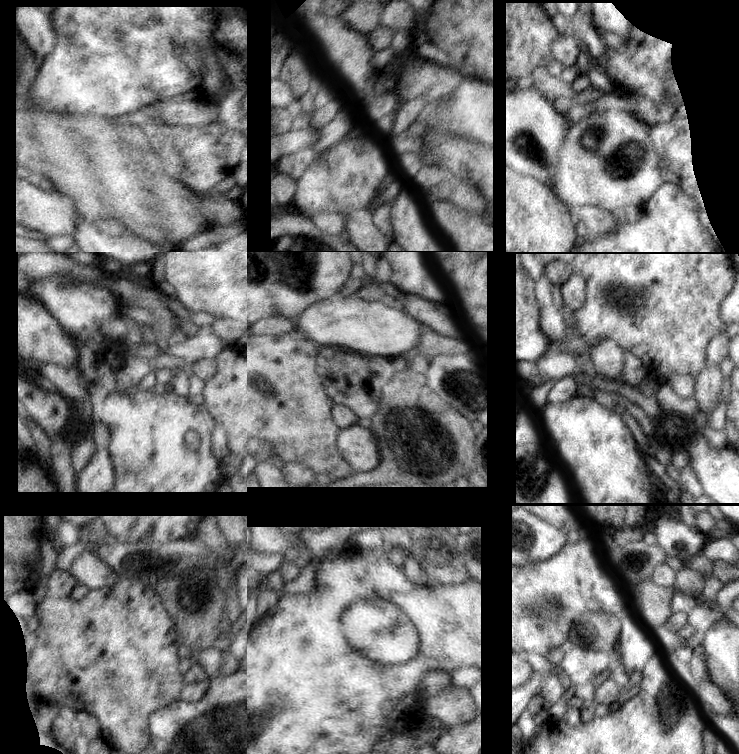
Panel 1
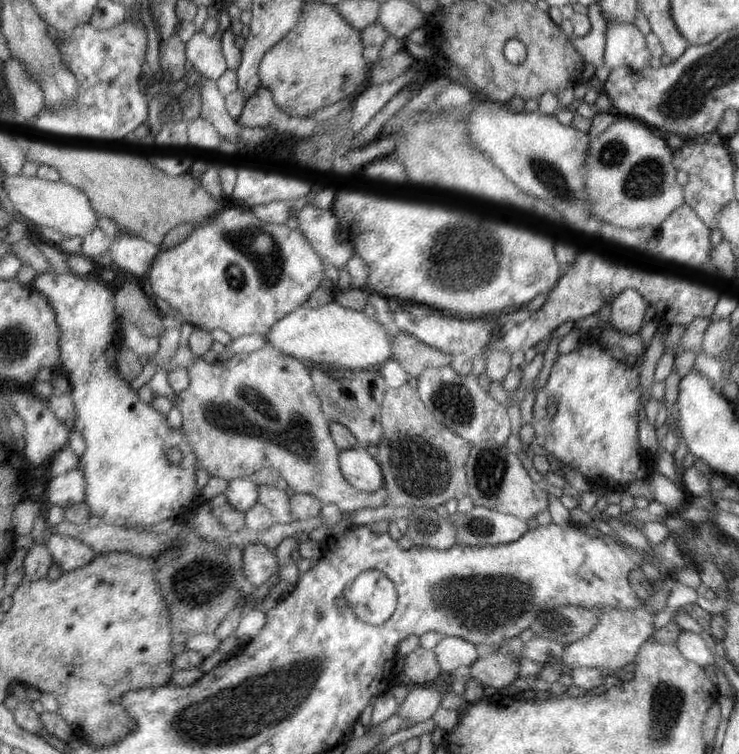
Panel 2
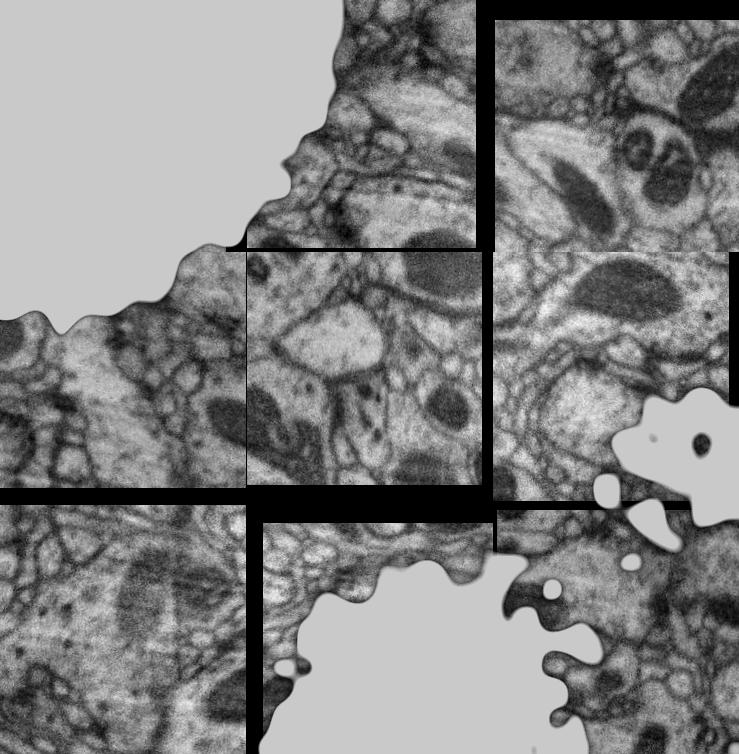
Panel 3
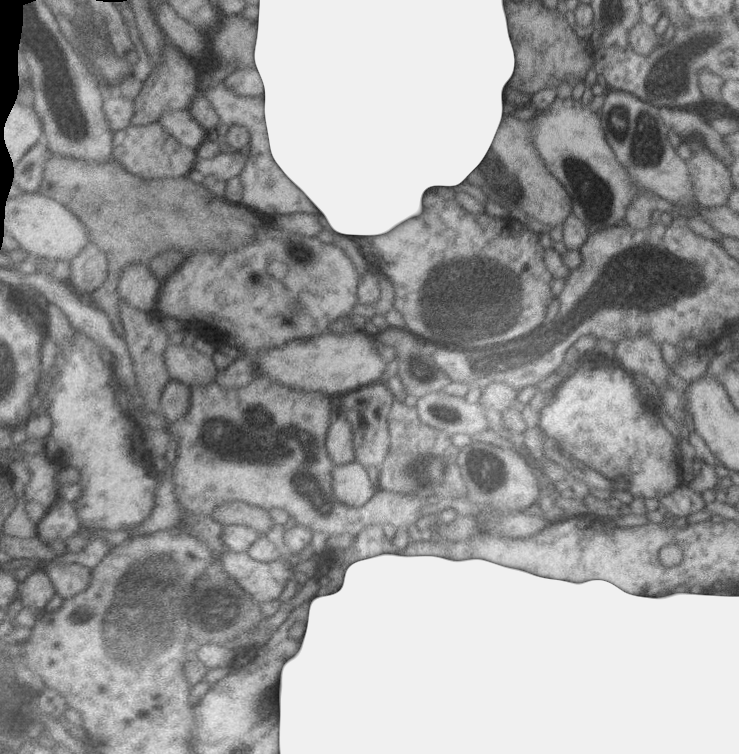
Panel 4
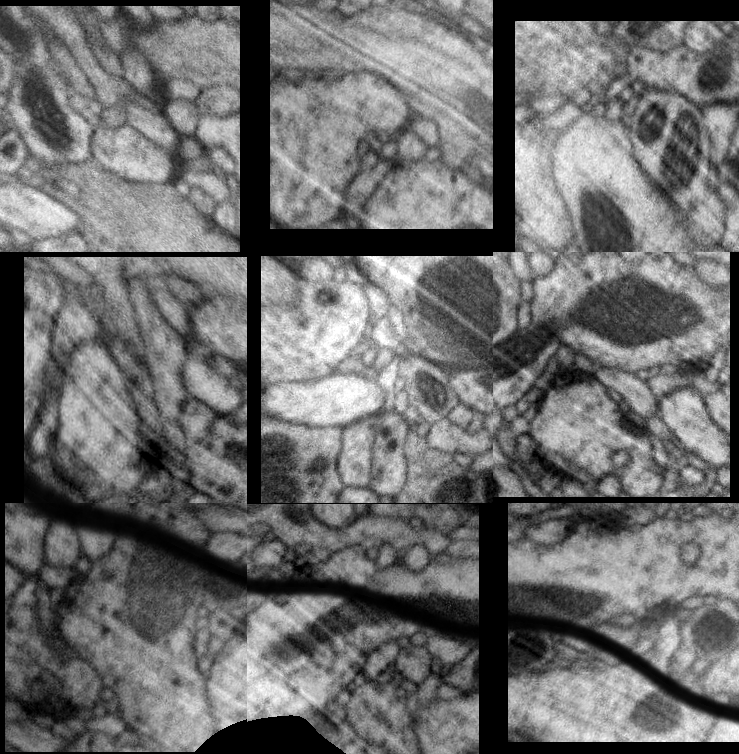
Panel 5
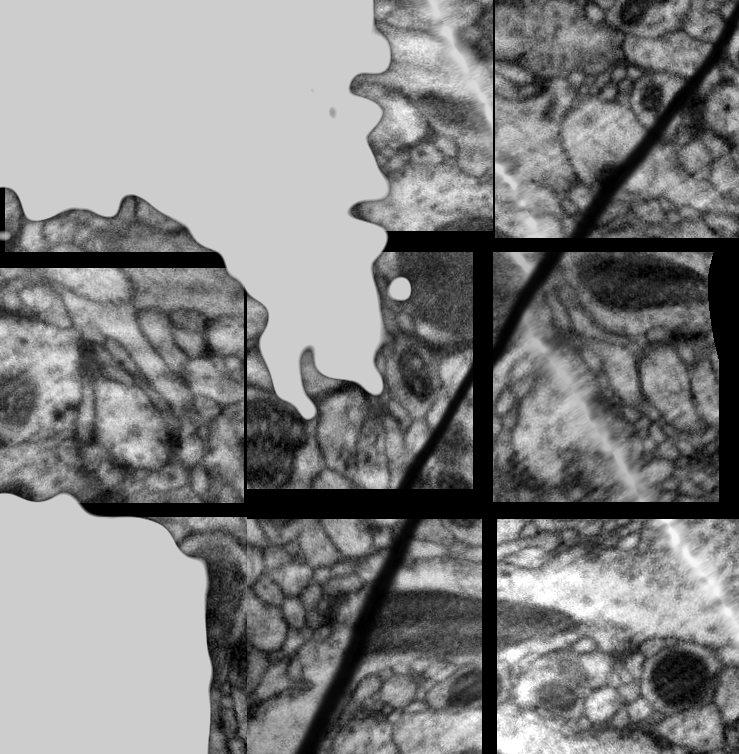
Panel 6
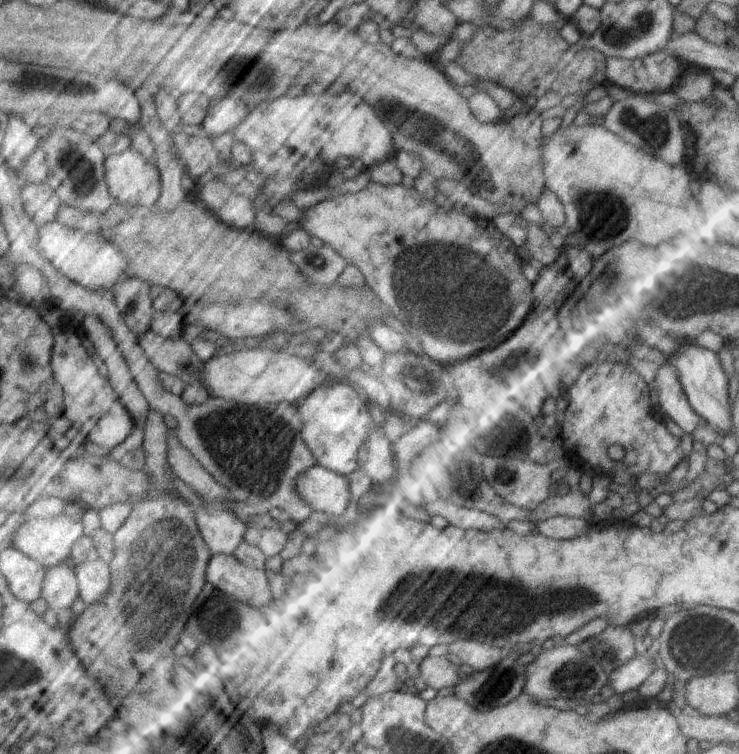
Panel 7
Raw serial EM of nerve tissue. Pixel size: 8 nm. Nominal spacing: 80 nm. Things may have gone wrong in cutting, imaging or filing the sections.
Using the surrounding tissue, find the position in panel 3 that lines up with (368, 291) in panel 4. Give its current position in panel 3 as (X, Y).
(353, 256)

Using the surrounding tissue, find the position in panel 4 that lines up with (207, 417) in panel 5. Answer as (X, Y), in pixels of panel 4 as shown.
(185, 393)

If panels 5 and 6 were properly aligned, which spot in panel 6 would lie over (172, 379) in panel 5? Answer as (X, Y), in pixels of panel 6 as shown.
(184, 388)

